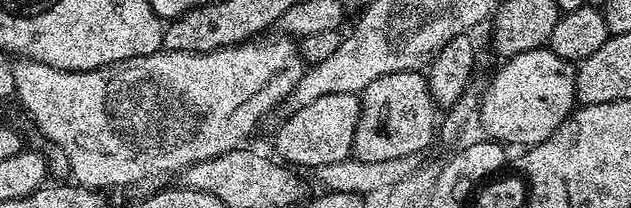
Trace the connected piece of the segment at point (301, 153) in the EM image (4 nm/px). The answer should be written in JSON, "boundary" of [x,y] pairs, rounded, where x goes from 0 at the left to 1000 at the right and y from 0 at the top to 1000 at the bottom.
{"boundary":[[[569,452],[507,457],[501,495],[475,514],[458,548],[460,567],[441,620],[434,716],[455,798],[480,793],[487,822],[504,813],[513,784],[539,784],[556,750],[564,649],[564,591],[574,510]]]}

